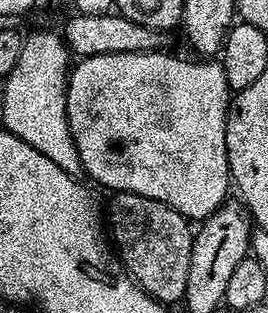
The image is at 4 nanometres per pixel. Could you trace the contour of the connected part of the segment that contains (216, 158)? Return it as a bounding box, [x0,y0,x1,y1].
[66,51,230,223]

